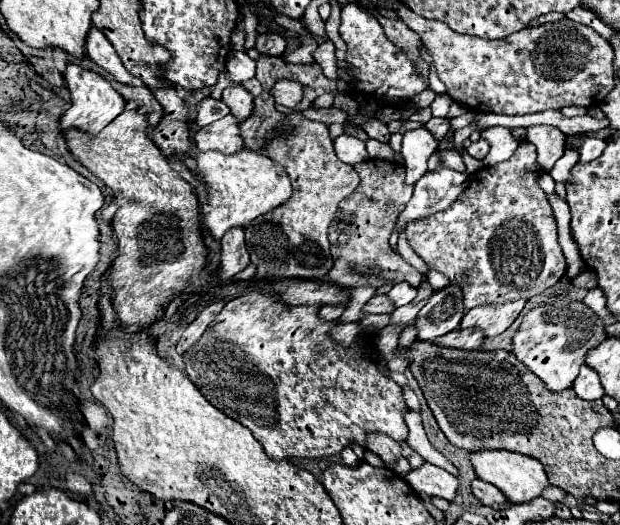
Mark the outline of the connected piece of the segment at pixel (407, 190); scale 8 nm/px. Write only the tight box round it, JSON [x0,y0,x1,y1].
[327,159,423,287]

